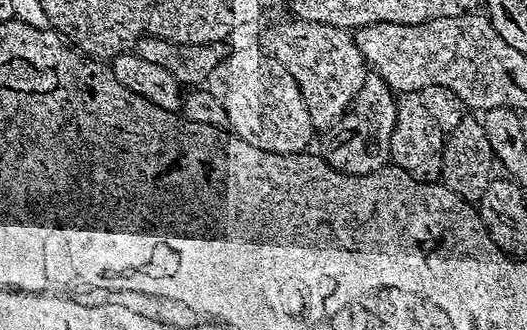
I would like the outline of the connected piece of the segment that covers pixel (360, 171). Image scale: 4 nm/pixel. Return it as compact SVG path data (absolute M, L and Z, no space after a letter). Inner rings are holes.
M359 92L340 120L333 122L320 139L318 156L327 168L352 177L379 172L388 161L388 139L395 123L395 102Z

